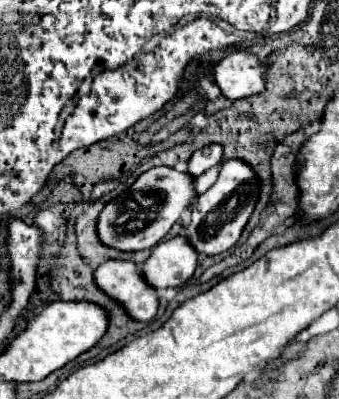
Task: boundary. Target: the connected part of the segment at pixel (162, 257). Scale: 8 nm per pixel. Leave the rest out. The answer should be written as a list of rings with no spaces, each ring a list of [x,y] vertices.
[[[177,235],[173,239],[161,241],[151,257],[143,263],[143,277],[155,289],[161,287],[181,287],[185,285],[199,263],[199,253],[187,245],[187,237]]]

